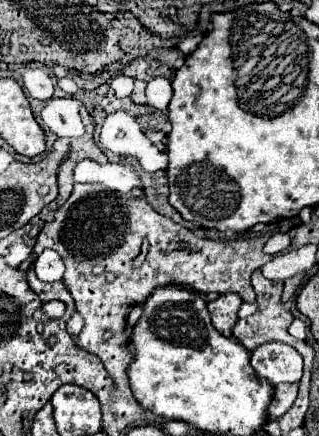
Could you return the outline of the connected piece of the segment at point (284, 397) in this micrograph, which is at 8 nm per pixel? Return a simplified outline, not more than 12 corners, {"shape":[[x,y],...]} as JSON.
{"shape":[[278,384],[268,406],[270,420],[294,404],[298,384]]}

